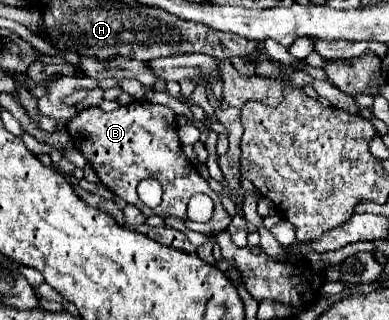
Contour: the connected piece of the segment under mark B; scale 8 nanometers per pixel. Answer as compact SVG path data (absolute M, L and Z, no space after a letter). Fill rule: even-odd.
M136 100L132 104L120 106L114 112L104 112L98 106L84 108L82 112L76 114L76 118L72 118L68 122L68 134L72 136L74 146L82 152L86 162L92 164L100 182L104 186L108 186L124 202L140 208L140 212L146 218L152 214L156 214L160 218L174 216L174 218L184 220L190 230L202 232L208 236L216 236L228 228L232 218L220 204L218 194L214 194L214 190L208 186L208 182L198 174L198 168L186 160L182 146L180 146L180 138L178 138L176 114L168 106ZM144 178L156 178L164 190L162 204L154 210L150 210L146 206L138 206L136 186ZM196 192L214 196L214 216L210 218L210 222L200 224L200 222L188 220L188 216L186 216L188 200Z

